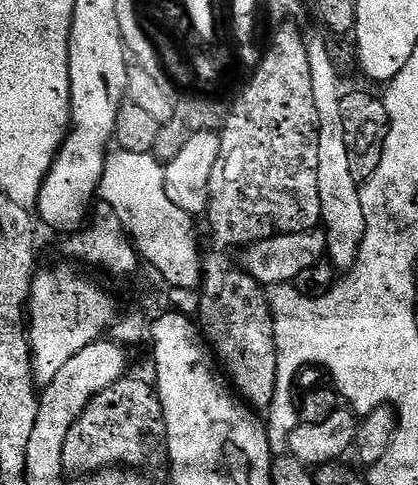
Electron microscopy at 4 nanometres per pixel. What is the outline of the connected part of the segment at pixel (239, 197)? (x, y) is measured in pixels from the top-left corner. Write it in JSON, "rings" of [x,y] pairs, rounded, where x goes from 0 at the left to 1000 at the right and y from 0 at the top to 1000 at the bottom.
{"rings":[[[687,49],[658,76],[651,78],[651,99],[617,126],[627,146],[610,151],[596,171],[574,188],[569,202],[550,216],[553,241],[529,262],[529,322],[510,342],[510,359],[500,367],[500,416],[490,439],[490,456],[505,468],[505,487],[533,511],[579,515],[612,495],[641,495],[656,487],[739,478],[766,468],[773,443],[768,441],[768,392],[758,392],[758,293],[763,291],[763,254],[758,252],[758,219],[749,219],[749,169],[739,161],[739,111],[730,89],[730,74],[713,66],[708,52]]]}

